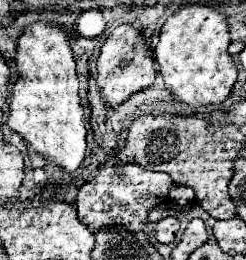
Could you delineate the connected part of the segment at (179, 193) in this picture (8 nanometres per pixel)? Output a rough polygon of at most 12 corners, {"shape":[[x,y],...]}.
{"shape":[[173,185],[168,199],[183,207],[185,201],[193,201],[189,187]]}

